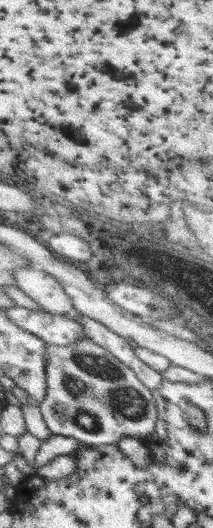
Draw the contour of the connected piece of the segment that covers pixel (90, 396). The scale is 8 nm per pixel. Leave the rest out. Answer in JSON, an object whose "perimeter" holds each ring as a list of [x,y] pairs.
{"perimeter":[[[78,338],[69,346],[46,344],[45,369],[47,392],[39,408],[52,434],[67,436],[87,445],[117,445],[125,437],[145,439],[156,429],[156,402],[150,391],[131,368],[123,365],[105,348],[92,340]]]}

